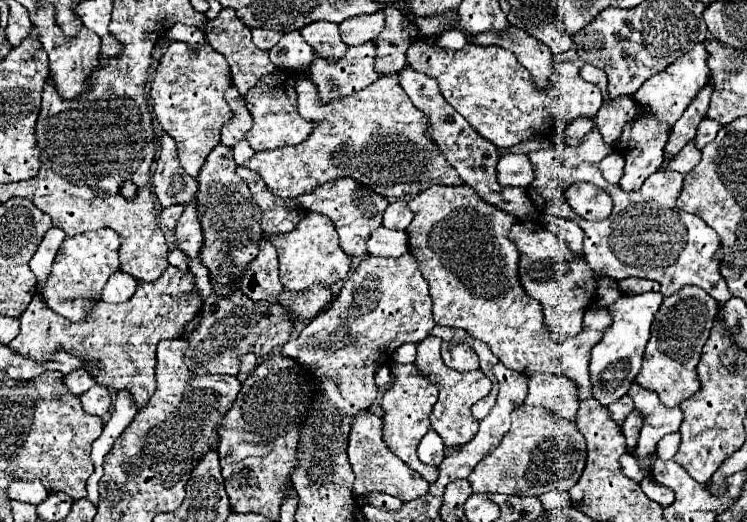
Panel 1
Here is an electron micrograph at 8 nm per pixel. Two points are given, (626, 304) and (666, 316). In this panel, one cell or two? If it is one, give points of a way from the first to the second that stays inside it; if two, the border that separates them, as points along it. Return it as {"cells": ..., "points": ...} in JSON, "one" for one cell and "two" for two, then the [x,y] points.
{"cells":"two","points":[[635,380],[643,364],[643,355],[650,339],[652,324],[664,297]]}

